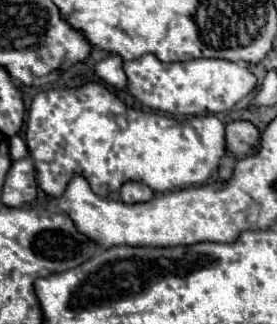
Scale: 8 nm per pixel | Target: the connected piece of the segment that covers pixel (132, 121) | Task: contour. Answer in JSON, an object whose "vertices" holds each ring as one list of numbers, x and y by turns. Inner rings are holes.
{"vertices":[[99,82,39,92,29,108,25,140,35,160,37,182,49,196,59,196,67,188,67,180,79,172,87,176,99,196,115,192,127,180,143,182,155,192,197,186,217,172,227,152,225,124,217,116,195,116,179,122,133,110]]}

